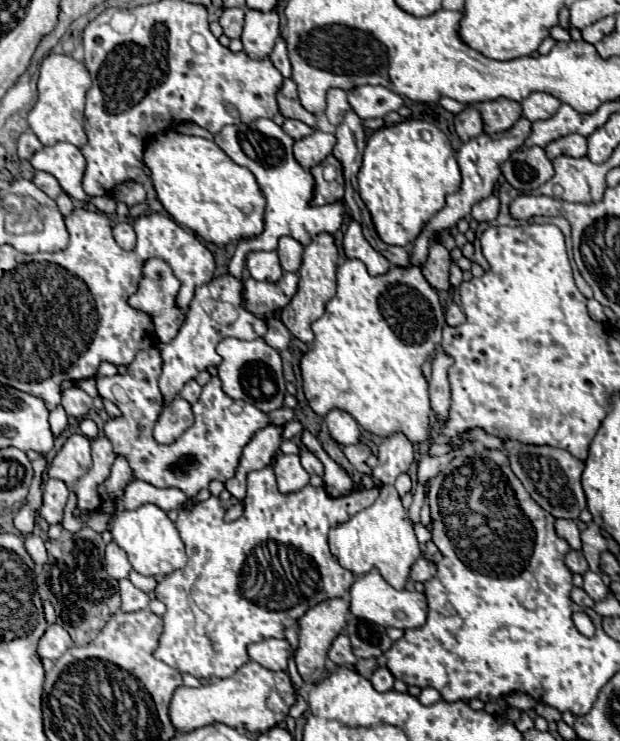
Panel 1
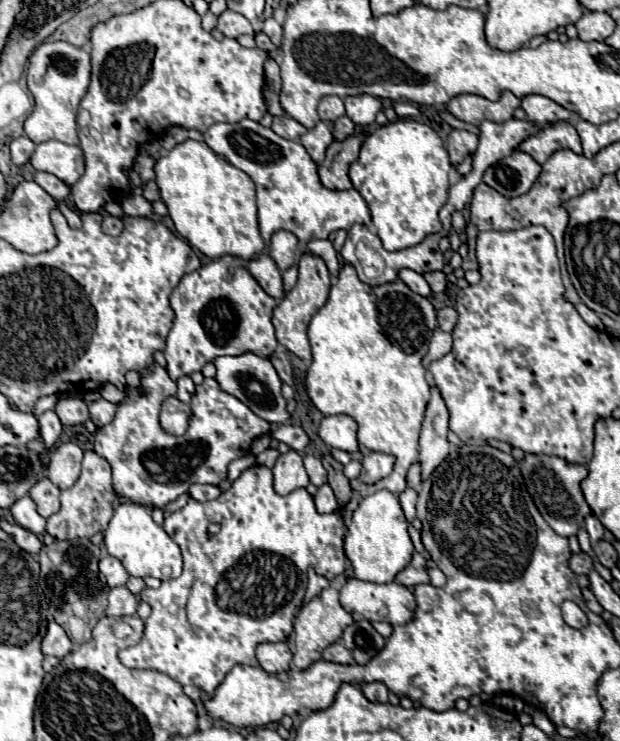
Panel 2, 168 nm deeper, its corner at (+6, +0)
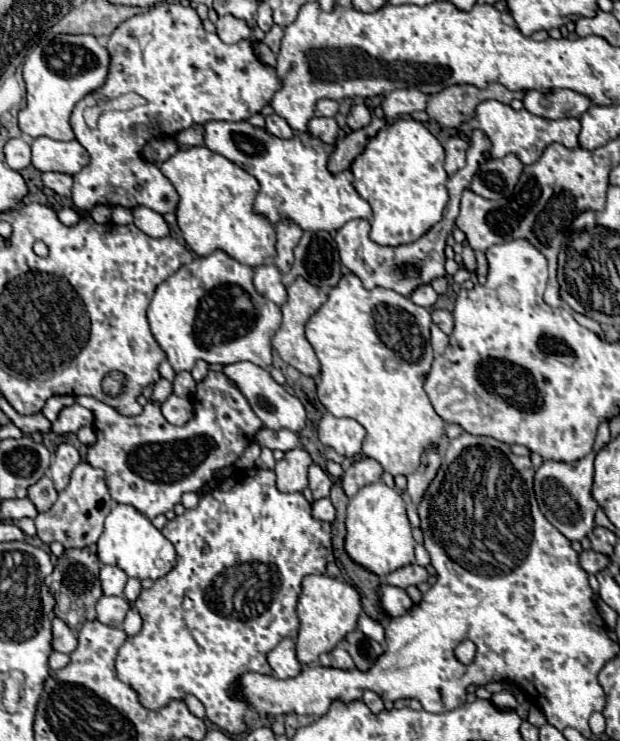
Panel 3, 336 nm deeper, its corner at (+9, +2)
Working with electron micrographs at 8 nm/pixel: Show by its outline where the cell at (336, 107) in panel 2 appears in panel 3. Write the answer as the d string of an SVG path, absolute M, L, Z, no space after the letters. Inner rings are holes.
M321 99L317 103L315 115L317 117L335 117L337 115L337 109L339 109L339 103L337 101L333 101L333 99Z

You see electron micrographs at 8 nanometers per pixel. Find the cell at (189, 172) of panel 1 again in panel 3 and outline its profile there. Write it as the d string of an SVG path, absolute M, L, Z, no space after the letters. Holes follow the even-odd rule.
M179 147L175 155L159 165L161 173L173 183L179 193L177 225L189 249L205 257L215 249L225 251L243 265L257 267L275 255L275 229L273 225L253 213L253 201L259 183L239 165L223 155L203 147Z

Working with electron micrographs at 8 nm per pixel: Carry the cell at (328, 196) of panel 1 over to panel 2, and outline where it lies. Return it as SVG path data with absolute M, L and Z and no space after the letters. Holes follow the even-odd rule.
M354 133L342 141L332 141L326 151L326 159L320 165L320 179L328 189L350 189L348 167L358 157L360 145L364 141L362 133Z

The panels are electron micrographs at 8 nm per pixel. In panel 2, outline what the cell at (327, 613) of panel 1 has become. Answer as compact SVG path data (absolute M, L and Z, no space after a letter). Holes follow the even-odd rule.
M326 587L322 589L320 595L316 595L314 599L310 599L300 613L294 619L294 641L296 641L296 651L294 651L294 665L298 669L306 669L310 667L314 661L318 661L322 657L322 651L336 643L342 635L342 631L352 625L354 619L348 611L342 609L340 601L338 601L338 591L334 587Z

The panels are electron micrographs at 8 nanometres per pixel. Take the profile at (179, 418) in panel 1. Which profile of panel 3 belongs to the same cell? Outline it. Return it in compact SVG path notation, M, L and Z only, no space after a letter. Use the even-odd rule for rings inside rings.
M169 395L167 401L161 403L161 413L171 425L185 425L193 417L193 405L189 399Z

